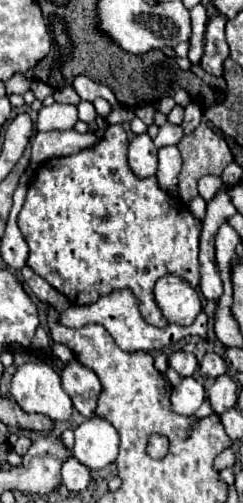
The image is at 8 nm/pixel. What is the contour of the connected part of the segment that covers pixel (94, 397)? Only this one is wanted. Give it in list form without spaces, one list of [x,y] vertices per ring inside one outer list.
[[[71,360],[65,366],[61,380],[63,380],[63,390],[69,394],[75,410],[85,418],[91,418],[101,394],[99,378],[91,370],[83,368],[79,360]]]

